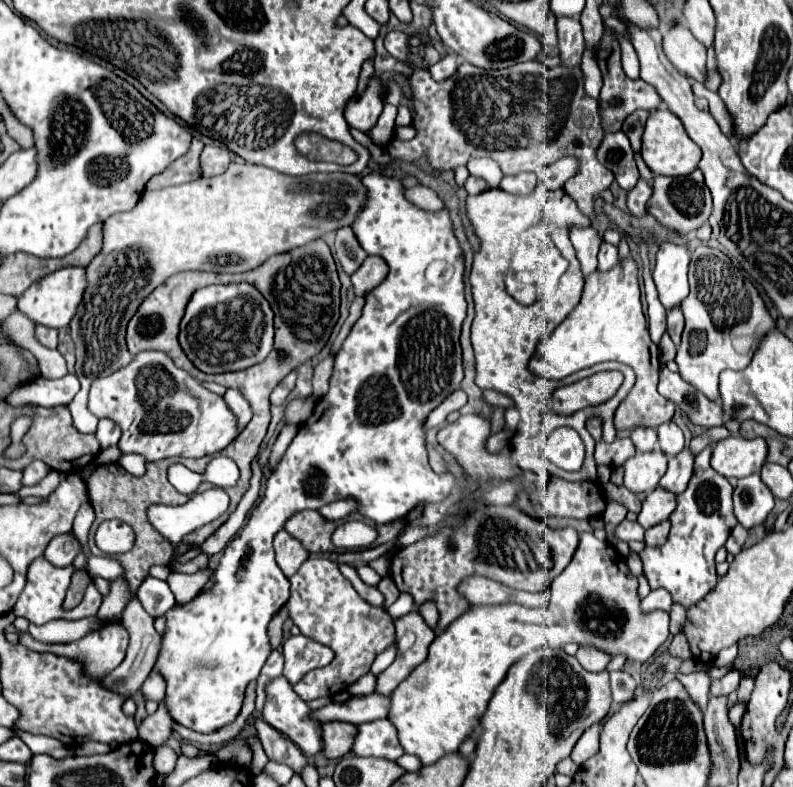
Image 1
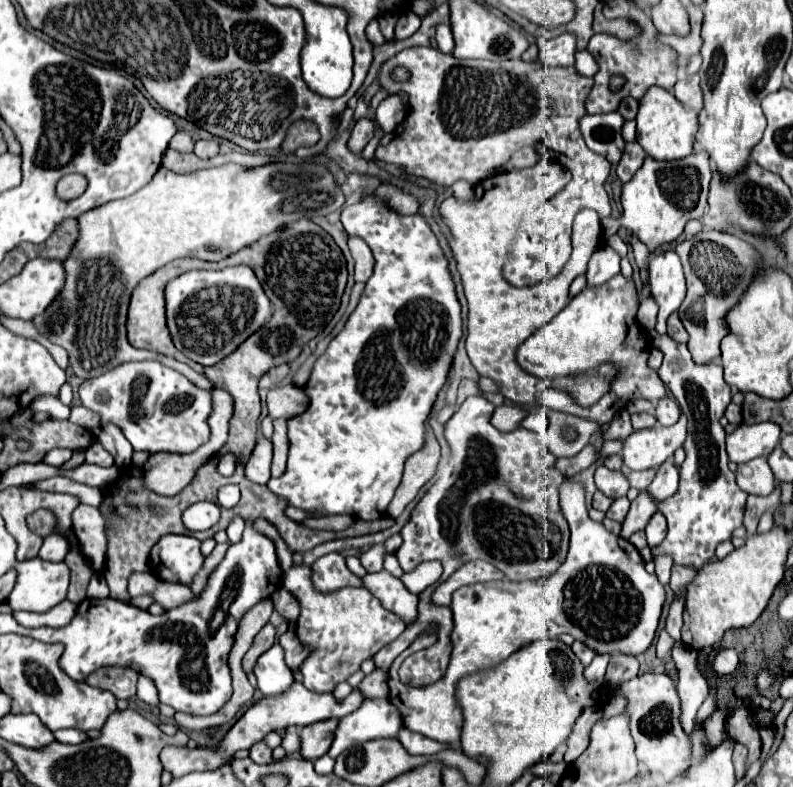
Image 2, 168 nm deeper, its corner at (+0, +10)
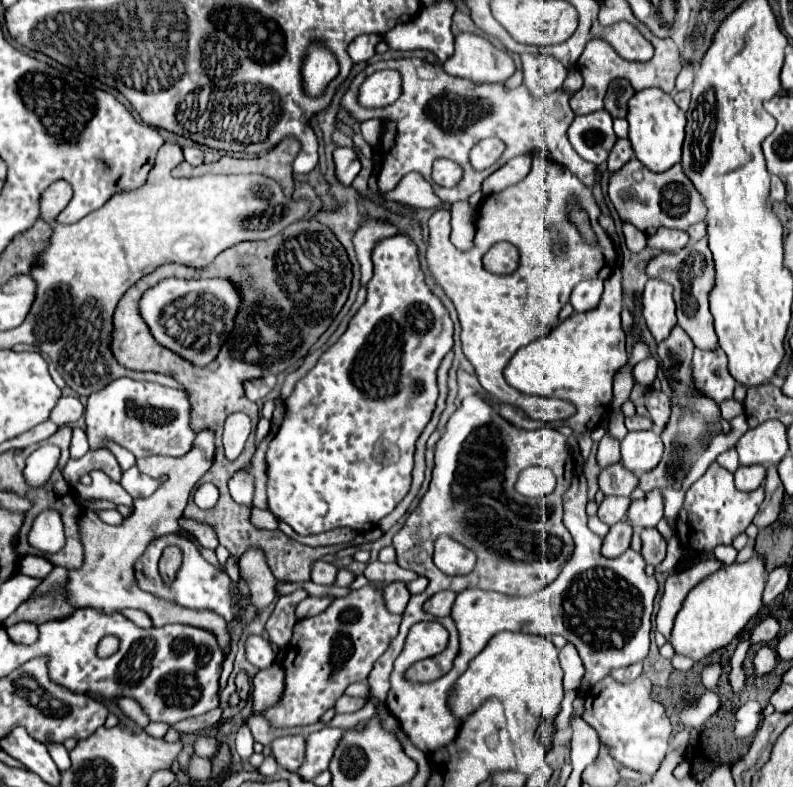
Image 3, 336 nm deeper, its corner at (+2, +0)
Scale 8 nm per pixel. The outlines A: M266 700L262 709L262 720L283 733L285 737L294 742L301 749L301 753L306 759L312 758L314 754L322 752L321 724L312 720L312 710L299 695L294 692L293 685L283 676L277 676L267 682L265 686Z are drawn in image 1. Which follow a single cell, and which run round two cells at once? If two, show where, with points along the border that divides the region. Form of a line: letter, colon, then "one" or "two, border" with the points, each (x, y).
A: one

